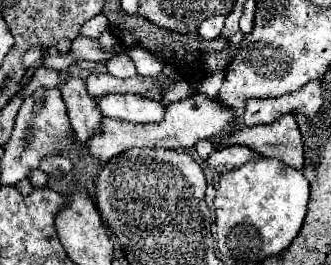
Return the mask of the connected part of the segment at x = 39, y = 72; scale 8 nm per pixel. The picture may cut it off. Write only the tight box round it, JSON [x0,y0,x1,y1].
[23,67,61,95]

